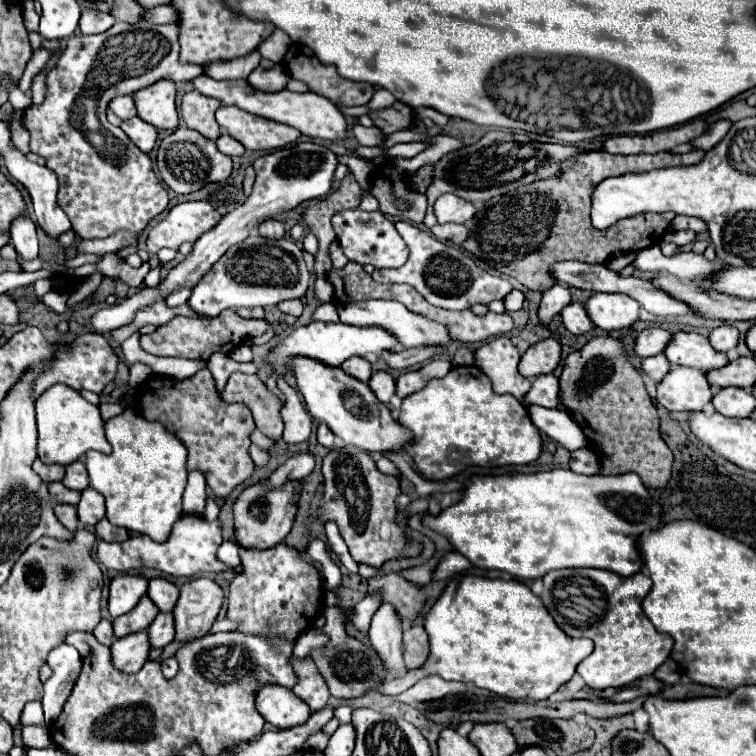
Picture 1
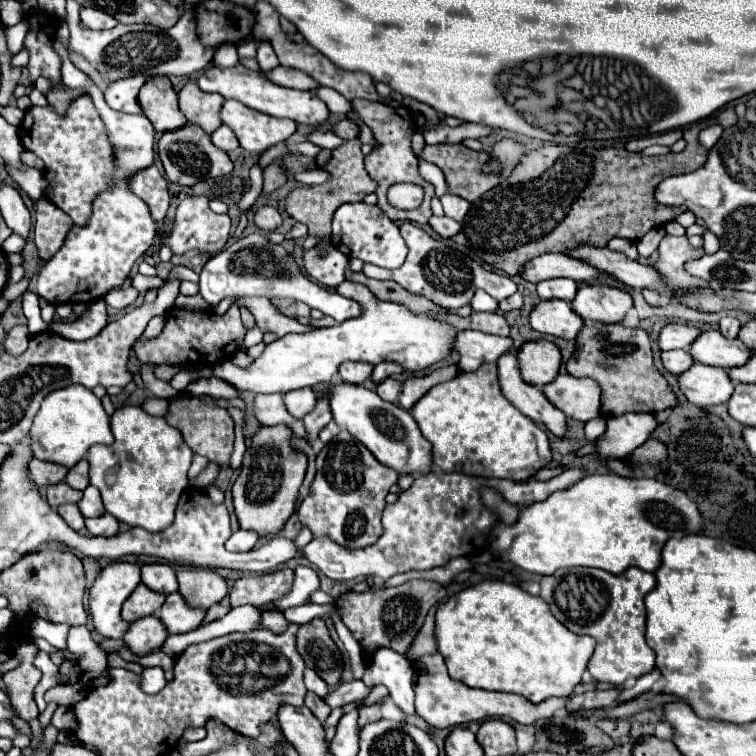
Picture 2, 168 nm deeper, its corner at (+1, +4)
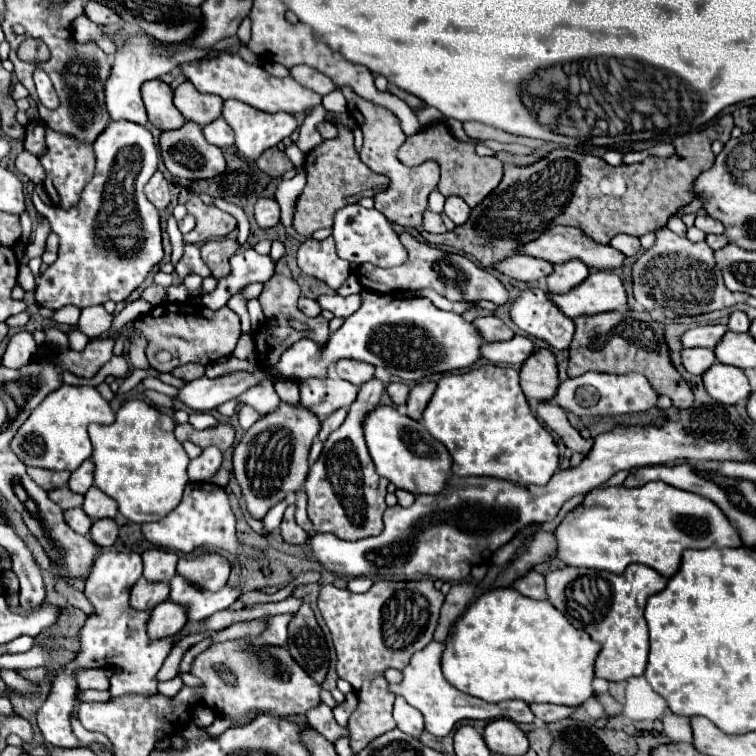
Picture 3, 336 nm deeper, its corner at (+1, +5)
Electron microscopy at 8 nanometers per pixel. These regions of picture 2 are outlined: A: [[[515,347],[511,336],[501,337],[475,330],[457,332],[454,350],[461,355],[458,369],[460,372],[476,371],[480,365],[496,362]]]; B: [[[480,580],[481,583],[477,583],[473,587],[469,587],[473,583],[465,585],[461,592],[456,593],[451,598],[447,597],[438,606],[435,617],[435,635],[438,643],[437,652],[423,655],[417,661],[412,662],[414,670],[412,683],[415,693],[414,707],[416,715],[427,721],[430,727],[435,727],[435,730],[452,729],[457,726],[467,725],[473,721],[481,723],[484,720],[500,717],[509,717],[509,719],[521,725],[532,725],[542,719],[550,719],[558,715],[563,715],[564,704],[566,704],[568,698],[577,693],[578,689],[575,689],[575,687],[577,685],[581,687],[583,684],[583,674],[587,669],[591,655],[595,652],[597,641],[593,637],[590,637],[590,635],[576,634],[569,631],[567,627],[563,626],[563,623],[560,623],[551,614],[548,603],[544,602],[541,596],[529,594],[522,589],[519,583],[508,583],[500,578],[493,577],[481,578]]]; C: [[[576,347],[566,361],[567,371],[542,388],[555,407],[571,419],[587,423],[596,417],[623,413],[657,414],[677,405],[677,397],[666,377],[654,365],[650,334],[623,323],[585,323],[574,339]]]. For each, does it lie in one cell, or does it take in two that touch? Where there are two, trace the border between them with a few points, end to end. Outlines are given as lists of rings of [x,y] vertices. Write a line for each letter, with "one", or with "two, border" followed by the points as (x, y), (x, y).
A: one
B: two, border (437, 652), (452, 679), (475, 689), (516, 693), (534, 703), (550, 697), (567, 698)
C: two, border (568, 372), (577, 377), (590, 377), (600, 386), (601, 414)

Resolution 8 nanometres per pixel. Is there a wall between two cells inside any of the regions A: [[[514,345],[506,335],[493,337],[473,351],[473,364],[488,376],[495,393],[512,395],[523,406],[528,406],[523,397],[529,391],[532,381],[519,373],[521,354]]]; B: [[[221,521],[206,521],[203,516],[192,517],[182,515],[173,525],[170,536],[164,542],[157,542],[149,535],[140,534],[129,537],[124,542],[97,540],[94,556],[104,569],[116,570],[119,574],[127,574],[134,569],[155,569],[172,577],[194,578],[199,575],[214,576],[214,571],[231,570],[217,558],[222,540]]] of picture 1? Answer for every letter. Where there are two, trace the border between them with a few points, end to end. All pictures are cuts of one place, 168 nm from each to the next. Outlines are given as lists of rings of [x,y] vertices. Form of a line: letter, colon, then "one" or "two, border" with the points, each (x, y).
A: one
B: one

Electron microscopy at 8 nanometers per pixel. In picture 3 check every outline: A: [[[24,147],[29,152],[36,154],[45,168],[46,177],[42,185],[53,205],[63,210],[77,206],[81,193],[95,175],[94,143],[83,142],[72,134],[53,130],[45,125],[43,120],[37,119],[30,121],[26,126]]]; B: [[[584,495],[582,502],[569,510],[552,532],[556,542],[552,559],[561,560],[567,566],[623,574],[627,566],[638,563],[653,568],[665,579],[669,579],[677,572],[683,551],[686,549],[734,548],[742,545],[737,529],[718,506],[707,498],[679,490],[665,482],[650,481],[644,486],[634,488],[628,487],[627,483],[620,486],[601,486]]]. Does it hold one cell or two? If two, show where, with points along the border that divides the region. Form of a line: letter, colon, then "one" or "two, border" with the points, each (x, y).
A: two, border (44, 124), (43, 138), (45, 146), (38, 157)
B: one

